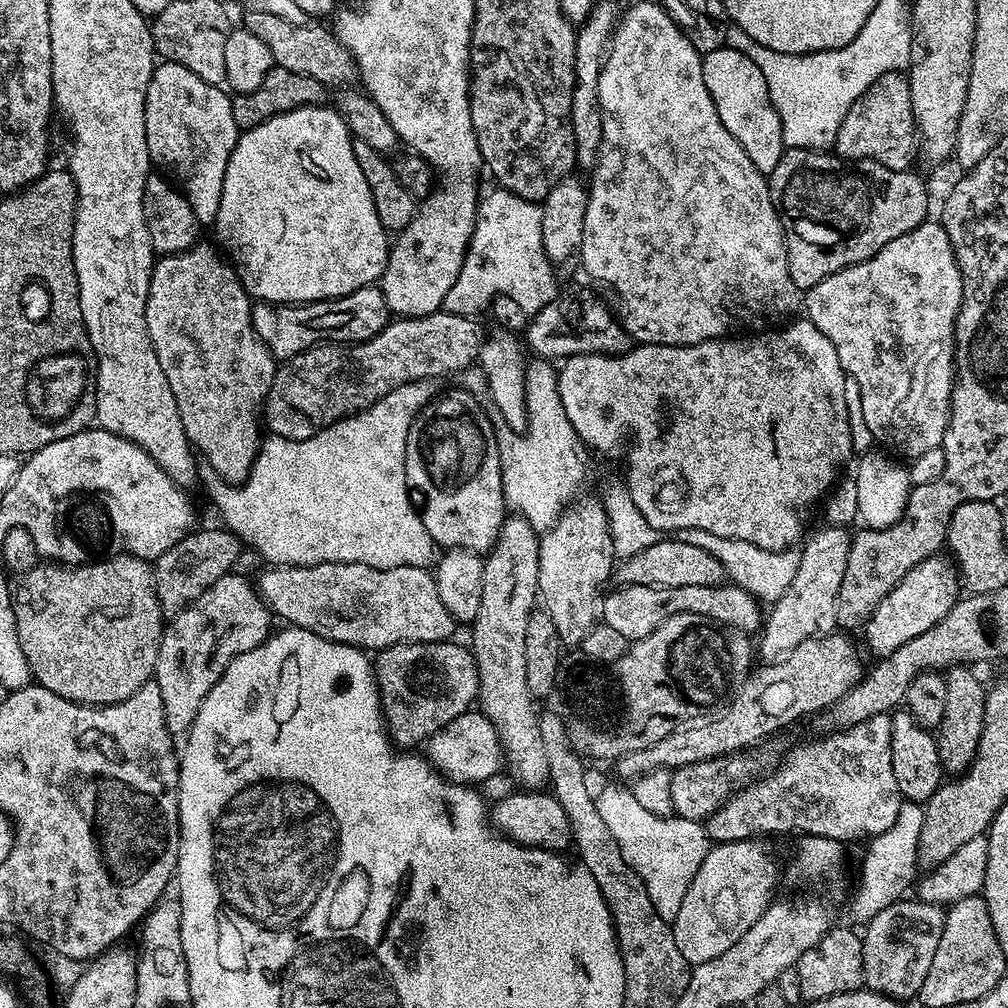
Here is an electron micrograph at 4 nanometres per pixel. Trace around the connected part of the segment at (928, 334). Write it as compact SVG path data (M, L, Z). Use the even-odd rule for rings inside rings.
M929 218L914 230L894 238L894 242L886 242L886 246L882 246L882 250L878 250L878 254L874 254L870 259L838 270L830 274L830 278L822 278L822 282L807 289L802 296L802 308L807 320L814 326L818 326L818 330L822 330L822 334L826 334L830 342L834 342L834 350L838 350L838 362L844 367L846 375L854 378L854 382L858 382L858 390L862 398L862 418L866 418L866 426L870 426L873 441L877 445L885 444L885 446L880 446L885 449L893 448L894 451L908 456L907 458L915 458L926 454L926 450L941 447L944 443L948 416L952 413L952 382L956 374L954 341L956 339L956 315L962 302L962 274L958 270L956 255L943 223L936 221L935 224L934 220Z

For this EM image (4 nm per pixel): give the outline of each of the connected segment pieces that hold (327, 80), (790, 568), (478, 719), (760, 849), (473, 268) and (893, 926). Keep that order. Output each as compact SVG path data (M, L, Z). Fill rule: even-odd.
M245 11L243 27L250 34L254 34L270 50L272 62L275 67L294 70L294 74L306 74L310 78L318 78L326 86L348 86L357 79L356 63L354 58L338 42L335 32L324 28L323 23L309 22L307 24L295 24L286 22L286 18L278 18L278 14L266 14L265 12Z
M679 529L678 538L690 546L699 546L706 554L714 554L718 562L722 562L724 575L731 583L750 593L764 606L771 606L790 590L790 582L794 582L794 574L798 574L800 548L793 546L780 552L762 550L762 546L754 546L754 542L742 542L738 538L722 538L722 534L710 534L710 530Z
M469 710L454 718L442 730L438 730L426 742L427 759L440 775L452 780L455 784L479 786L482 778L490 778L492 774L502 771L504 752L500 748L500 739L484 713Z
M759 839L739 840L725 844L713 843L708 849L694 882L682 898L678 914L671 920L674 942L689 966L710 962L718 954L730 950L758 918L773 903L772 891L776 888L776 860Z
M501 188L477 203L474 234L458 278L443 299L442 310L459 316L477 317L491 297L512 298L522 312L532 317L553 300L558 291L554 266L542 248L541 210L535 201L518 198Z
M905 898L886 906L882 914L876 915L871 922L863 929L862 932L862 974L864 975L864 987L869 992L881 992L884 996L889 996L892 1000L907 1002L908 999L919 997L922 990L922 982L926 982L926 974L930 974L930 966L934 963L934 954L938 951L938 942L942 938L942 926L944 925L945 909L939 904L927 904L915 898Z

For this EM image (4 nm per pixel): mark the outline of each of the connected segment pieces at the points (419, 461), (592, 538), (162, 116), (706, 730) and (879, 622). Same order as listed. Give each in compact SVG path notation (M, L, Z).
M452 388L449 392L433 395L420 413L414 418L414 422L410 426L410 434L406 438L406 458L404 459L404 473L406 474L406 482L410 489L410 495L413 504L418 506L420 520L424 524L426 534L430 534L433 545L439 546L441 549L464 548L467 552L477 554L487 554L496 544L496 538L500 533L500 527L506 519L506 505L504 503L504 491L502 490L502 470L500 469L500 446L498 443L497 429L492 429L492 424L488 421L486 413L480 409L480 404L468 392L463 392L460 388Z
M599 499L583 500L573 502L564 509L550 531L540 536L538 550L538 596L542 601L543 611L554 618L554 627L557 628L558 638L564 646L579 646L582 638L586 638L586 634L590 634L592 627L597 624L598 609L602 604L600 587L613 575L614 561L617 559L603 503Z
M160 62L152 69L150 86L146 86L148 158L155 167L157 164L165 168L160 169L165 173L176 175L175 183L202 226L216 223L226 166L240 133L240 127L234 122L232 96L223 87L202 82L202 78L186 70L186 66Z
M829 634L807 640L783 660L768 662L760 666L764 668L757 667L749 671L748 677L723 711L705 719L700 728L693 727L689 732L681 730L679 735L669 735L668 740L660 745L643 748L625 756L618 764L621 774L635 777L641 770L656 770L661 766L675 770L694 762L740 754L759 745L763 736L768 736L811 712L823 712L834 702L838 702L842 694L849 692L866 675L866 664L860 661L855 646L844 636L847 635Z
M937 554L918 562L918 566L914 566L914 570L910 570L910 574L906 574L906 578L902 578L902 582L898 582L898 586L894 586L894 590L890 590L890 594L886 594L882 602L878 602L874 614L862 629L873 657L894 654L894 650L910 642L910 638L926 634L926 630L938 626L938 622L942 622L942 618L950 614L961 595L962 585L955 563L948 558L943 560L942 557L943 555Z

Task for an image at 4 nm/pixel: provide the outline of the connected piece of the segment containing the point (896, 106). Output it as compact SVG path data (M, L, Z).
M887 72L878 78L878 82L871 84L850 106L846 118L842 118L842 126L838 126L838 134L834 145L835 155L843 160L873 160L882 166L890 166L890 170L907 172L918 160L918 137L916 123L910 102L910 86L904 72Z

